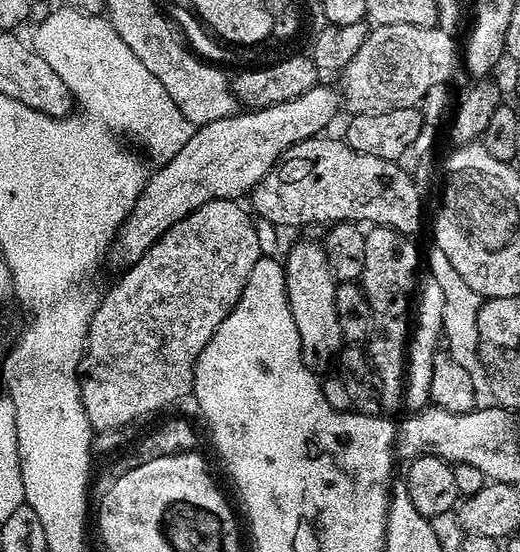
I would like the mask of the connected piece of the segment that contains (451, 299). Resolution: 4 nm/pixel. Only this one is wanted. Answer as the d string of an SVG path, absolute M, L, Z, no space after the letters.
M431 246L430 251L426 253L426 266L436 283L440 286L440 291L443 292L444 298L444 319L442 320L443 338L445 339L446 349L456 363L463 367L464 371L471 376L472 389L475 392L474 406L477 409L492 409L495 408L495 396L492 392L492 387L489 386L488 375L485 374L484 365L479 357L479 307L482 306L483 298L478 293L472 291L472 287L468 286L463 278L457 273L456 267L448 260L448 255L438 248L438 246Z

